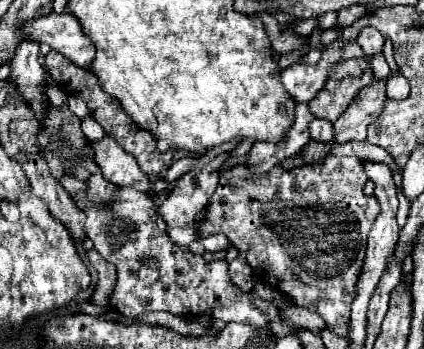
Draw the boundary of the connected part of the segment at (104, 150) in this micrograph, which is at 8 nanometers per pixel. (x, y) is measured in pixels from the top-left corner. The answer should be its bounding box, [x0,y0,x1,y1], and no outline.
[91,136,149,192]

